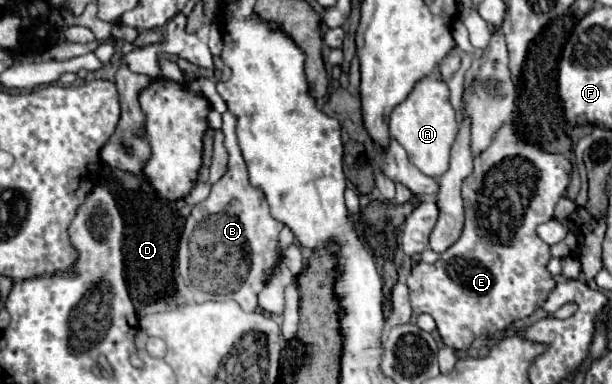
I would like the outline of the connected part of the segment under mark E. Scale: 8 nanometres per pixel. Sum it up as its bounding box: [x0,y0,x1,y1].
[406,121,572,349]

